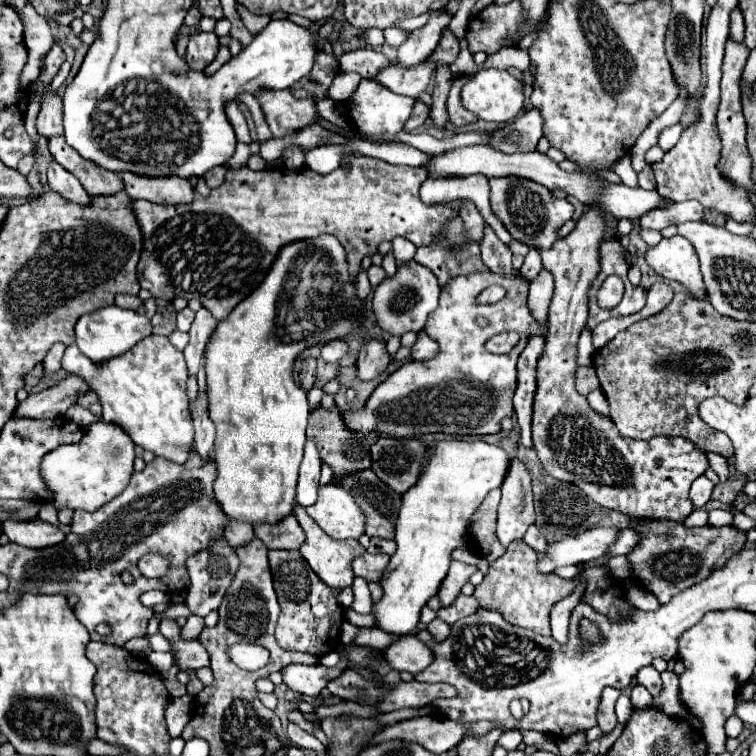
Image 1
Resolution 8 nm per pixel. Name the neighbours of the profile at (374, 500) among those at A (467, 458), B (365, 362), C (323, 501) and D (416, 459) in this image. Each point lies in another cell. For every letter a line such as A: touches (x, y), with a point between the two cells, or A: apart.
A: touches (397, 516)
B: apart
C: touches (353, 501)
D: touches (384, 482)

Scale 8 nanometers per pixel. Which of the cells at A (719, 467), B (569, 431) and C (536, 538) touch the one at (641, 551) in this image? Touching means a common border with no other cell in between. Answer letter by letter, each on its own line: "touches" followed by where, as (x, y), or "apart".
A: apart
B: touches (662, 518)
C: apart

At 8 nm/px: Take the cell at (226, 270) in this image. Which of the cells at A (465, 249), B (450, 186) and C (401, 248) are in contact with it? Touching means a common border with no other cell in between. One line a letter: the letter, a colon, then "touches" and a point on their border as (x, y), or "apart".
A: touches (439, 232)
B: touches (432, 205)
C: touches (407, 239)

